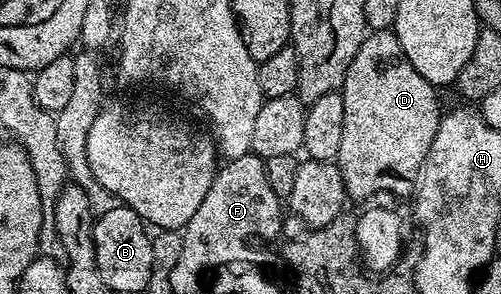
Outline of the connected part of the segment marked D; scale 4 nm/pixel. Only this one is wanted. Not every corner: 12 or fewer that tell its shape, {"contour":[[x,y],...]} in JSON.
{"contour":[[394,30],[345,74],[350,199],[410,197],[437,138],[436,85]]}

